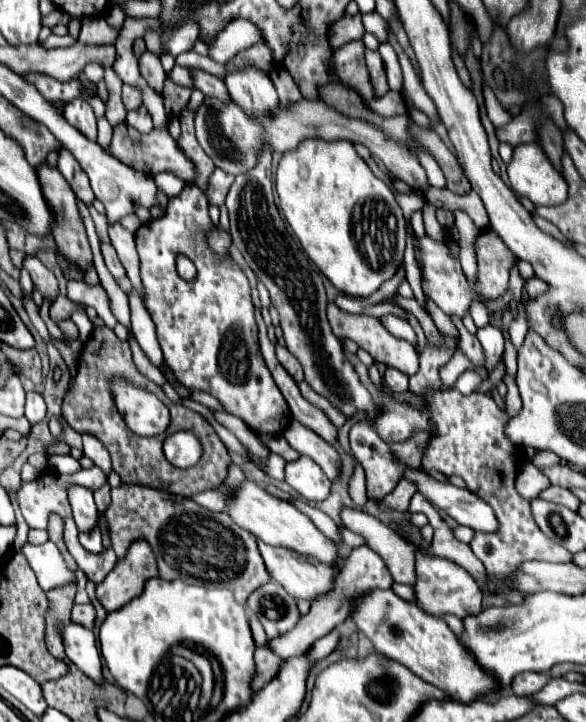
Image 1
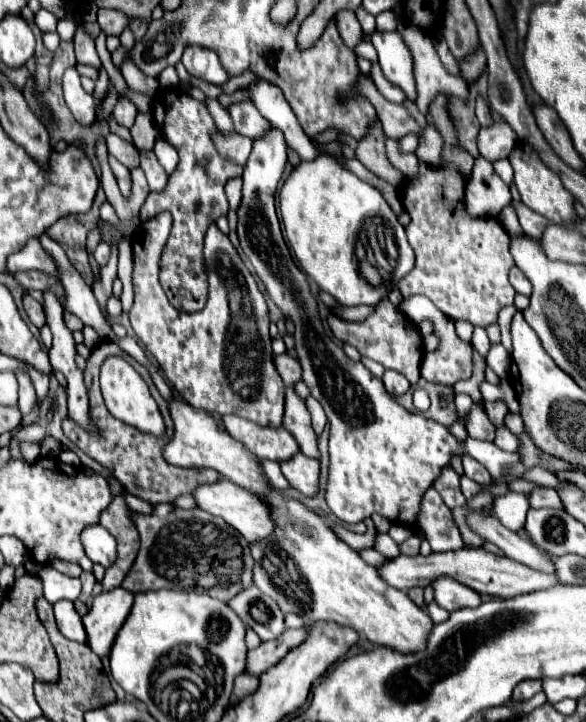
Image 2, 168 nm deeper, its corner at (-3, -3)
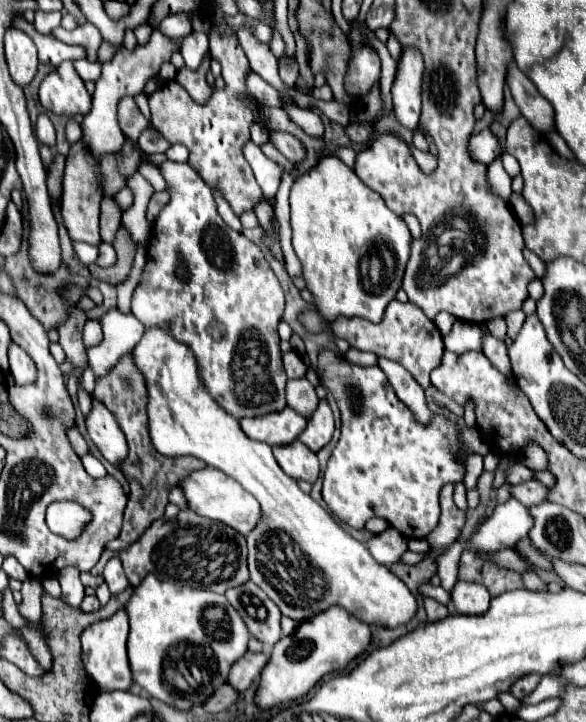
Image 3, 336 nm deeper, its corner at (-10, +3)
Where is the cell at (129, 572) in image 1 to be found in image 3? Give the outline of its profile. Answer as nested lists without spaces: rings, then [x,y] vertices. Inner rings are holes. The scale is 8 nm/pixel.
[[[120,608],[116,614],[112,614],[106,620],[94,622],[84,630],[84,634],[80,634],[84,668],[90,674],[90,678],[98,684],[100,692],[128,690],[132,684],[128,656],[126,656],[126,638],[128,638],[128,614],[124,608]]]

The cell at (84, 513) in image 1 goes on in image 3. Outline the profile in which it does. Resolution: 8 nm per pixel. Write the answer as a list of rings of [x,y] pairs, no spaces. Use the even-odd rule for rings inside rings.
[[[112,556],[108,560],[108,564],[104,568],[104,578],[106,578],[106,584],[112,594],[118,594],[128,586],[128,580],[126,580],[126,574],[124,574],[124,568],[122,568],[122,562],[118,556]]]

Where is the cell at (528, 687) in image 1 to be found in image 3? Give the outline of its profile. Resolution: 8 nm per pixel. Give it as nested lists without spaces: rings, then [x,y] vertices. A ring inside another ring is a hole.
[[[526,674],[526,676],[518,678],[518,682],[514,682],[514,686],[512,686],[510,692],[512,692],[516,698],[524,700],[528,694],[532,694],[532,690],[536,690],[540,678],[542,678],[540,674]]]

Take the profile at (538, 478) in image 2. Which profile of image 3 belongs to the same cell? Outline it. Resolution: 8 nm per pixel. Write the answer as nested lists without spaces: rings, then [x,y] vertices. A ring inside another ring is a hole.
[[[514,464],[512,468],[510,468],[510,472],[508,472],[508,482],[510,484],[522,484],[522,482],[528,482],[528,480],[532,480],[534,478],[534,470],[530,470],[530,468],[526,468],[524,464]]]

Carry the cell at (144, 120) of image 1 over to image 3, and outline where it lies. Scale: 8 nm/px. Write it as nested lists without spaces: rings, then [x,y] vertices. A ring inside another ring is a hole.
[[[144,132],[138,138],[138,144],[144,152],[166,152],[170,146],[160,134],[154,134],[154,132]]]

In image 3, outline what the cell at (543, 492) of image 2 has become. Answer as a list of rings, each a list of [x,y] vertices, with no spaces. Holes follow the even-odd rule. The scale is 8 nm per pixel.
[[[528,480],[528,482],[522,482],[518,486],[512,486],[512,496],[518,498],[522,504],[526,506],[536,506],[540,502],[544,502],[548,498],[548,486],[544,486],[542,482],[538,480]]]

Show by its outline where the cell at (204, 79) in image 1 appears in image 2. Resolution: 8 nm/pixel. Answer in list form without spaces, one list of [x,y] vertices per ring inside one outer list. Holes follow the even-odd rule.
[[[237,102],[229,106],[229,114],[233,118],[233,124],[241,136],[249,136],[251,140],[257,140],[269,132],[269,122],[259,114],[253,102]]]

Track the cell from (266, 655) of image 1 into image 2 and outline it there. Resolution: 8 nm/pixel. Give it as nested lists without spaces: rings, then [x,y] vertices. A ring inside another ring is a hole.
[[[241,674],[235,678],[235,686],[233,686],[233,696],[231,698],[231,704],[229,706],[235,706],[239,700],[243,700],[245,696],[253,694],[257,690],[257,684],[259,684],[259,678],[257,676],[249,676],[249,674]]]

